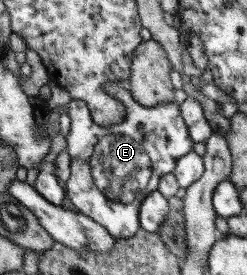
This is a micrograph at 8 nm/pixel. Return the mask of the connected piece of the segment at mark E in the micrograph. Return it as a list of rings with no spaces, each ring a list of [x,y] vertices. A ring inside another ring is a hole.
[[[106,81],[105,93],[120,101],[124,118],[118,125],[107,127],[96,124],[89,116],[87,104],[71,99],[66,105],[70,119],[66,136],[70,174],[63,183],[66,198],[79,214],[86,215],[114,239],[135,236],[139,230],[139,205],[145,195],[158,187],[159,179],[173,171],[179,157],[192,151],[193,142],[173,101],[143,107],[130,94],[127,82]]]

